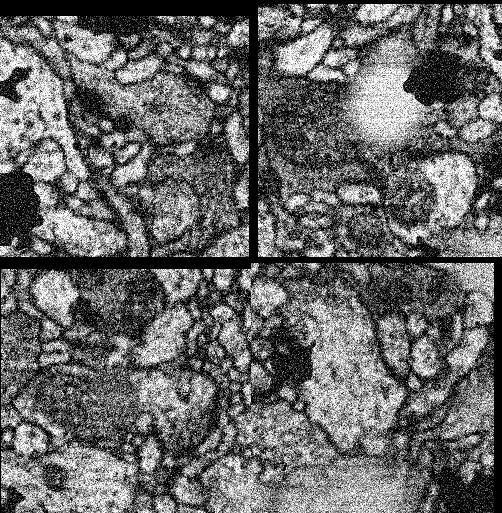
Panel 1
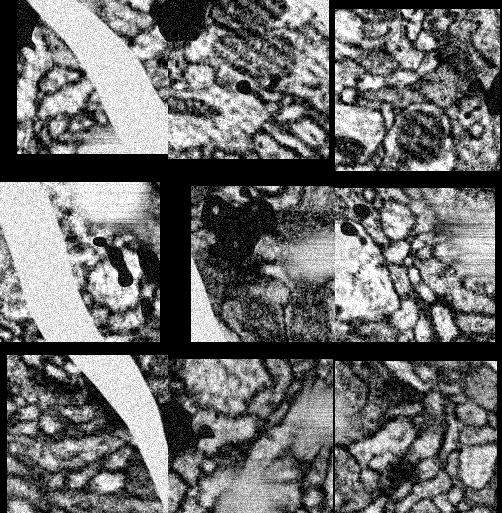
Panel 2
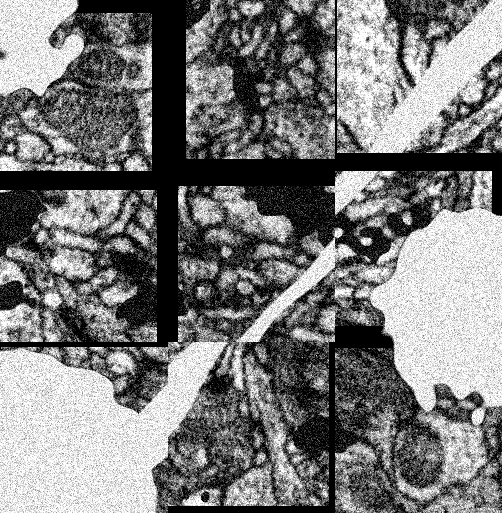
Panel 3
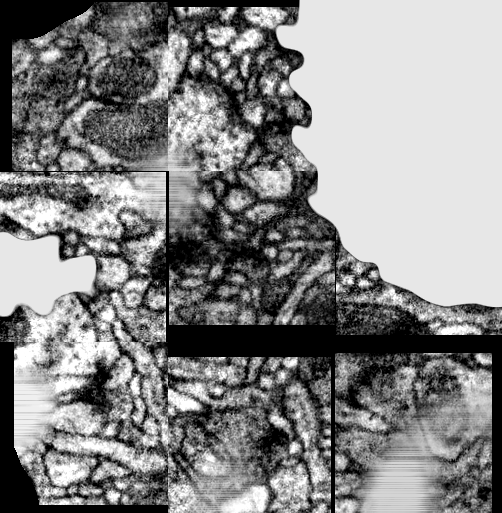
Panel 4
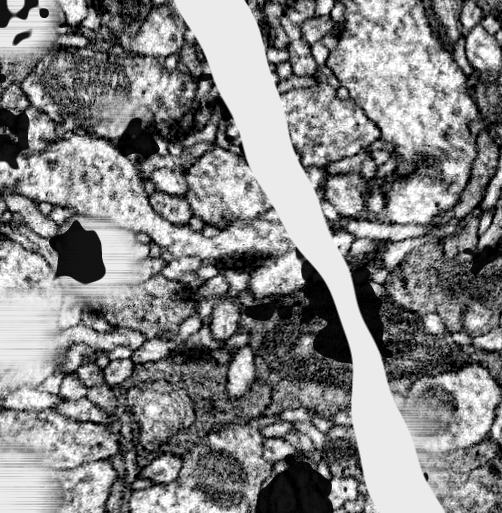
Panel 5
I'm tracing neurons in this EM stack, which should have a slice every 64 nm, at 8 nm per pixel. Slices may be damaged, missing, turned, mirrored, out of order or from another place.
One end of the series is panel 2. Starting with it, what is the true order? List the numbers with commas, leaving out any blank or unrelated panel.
2, 4, 3, 1, 5

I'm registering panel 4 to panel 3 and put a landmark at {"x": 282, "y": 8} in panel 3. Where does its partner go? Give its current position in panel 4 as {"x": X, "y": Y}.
{"x": 258, "y": 32}

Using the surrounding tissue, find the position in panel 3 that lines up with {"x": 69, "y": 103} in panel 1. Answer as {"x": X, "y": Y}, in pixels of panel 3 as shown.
{"x": 51, "y": 320}

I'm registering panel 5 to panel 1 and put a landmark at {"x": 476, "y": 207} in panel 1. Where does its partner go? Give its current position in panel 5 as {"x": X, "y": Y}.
{"x": 497, "y": 413}

